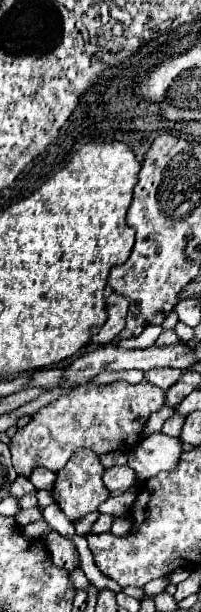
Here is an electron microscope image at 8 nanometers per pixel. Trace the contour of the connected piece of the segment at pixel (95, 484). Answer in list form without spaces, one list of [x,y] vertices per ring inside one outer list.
[[[77,450],[71,456],[71,460],[65,464],[65,468],[57,472],[55,488],[53,488],[51,494],[53,494],[53,500],[59,504],[59,508],[63,510],[63,514],[71,522],[81,520],[89,512],[95,512],[97,506],[101,506],[107,498],[111,498],[111,494],[107,492],[107,488],[101,480],[103,472],[105,472],[105,468],[101,466],[99,456],[95,452],[89,452],[89,450]]]

